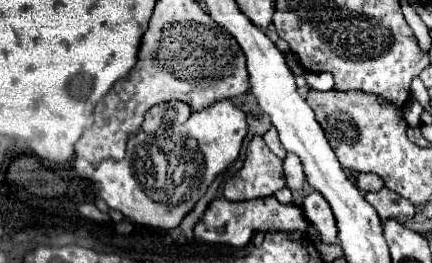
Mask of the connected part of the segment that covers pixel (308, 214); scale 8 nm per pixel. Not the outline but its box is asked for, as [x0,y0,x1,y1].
[302,191,338,243]

